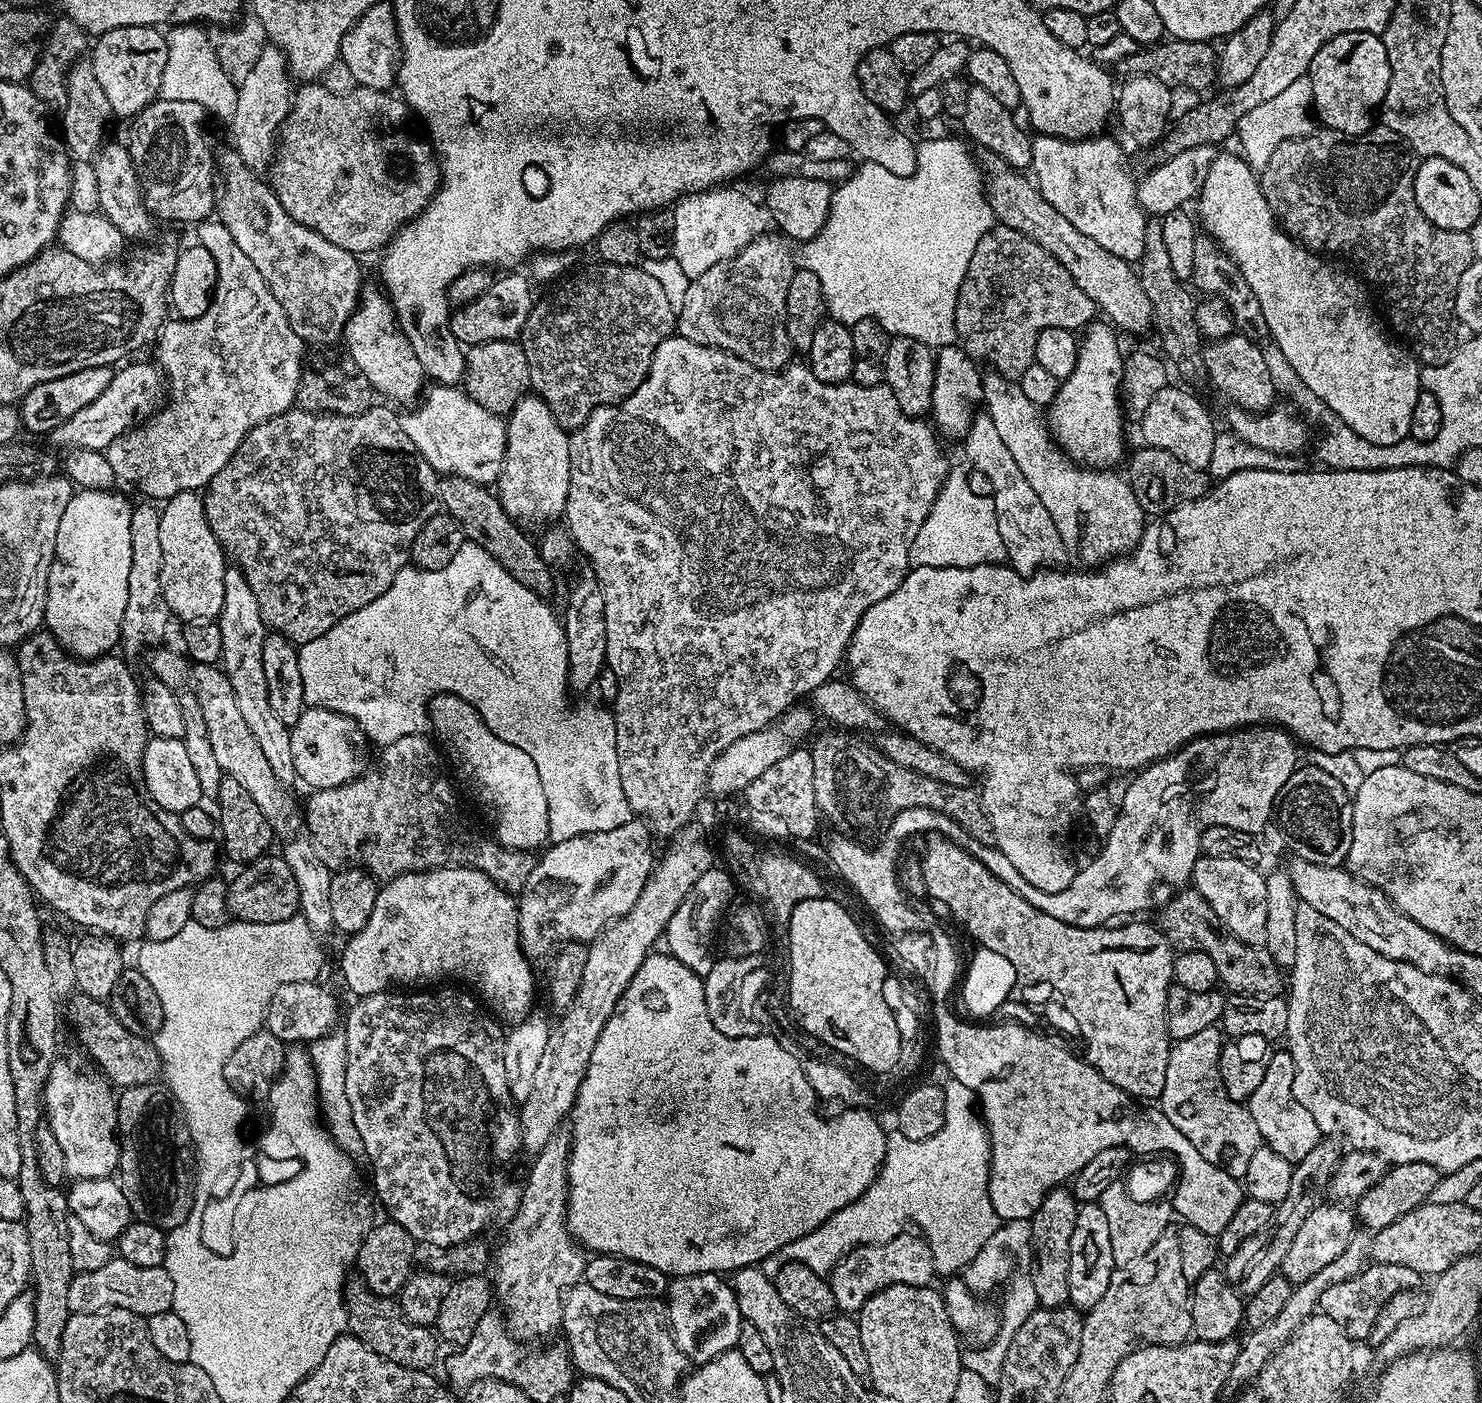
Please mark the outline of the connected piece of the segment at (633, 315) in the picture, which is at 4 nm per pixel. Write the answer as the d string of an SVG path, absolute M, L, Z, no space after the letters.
M596 262L593 268L582 269L577 276L570 277L565 284L558 285L549 296L544 296L541 300L539 297L533 303L530 314L526 318L526 326L520 331L518 342L526 354L528 382L531 391L539 396L542 402L546 402L546 406L550 408L550 414L565 430L580 428L586 422L586 418L590 418L590 414L595 408L601 408L603 404L619 404L627 396L634 394L634 390L638 390L638 386L642 386L642 382L648 376L648 371L652 365L654 350L667 336L676 332L677 315L670 305L669 299L666 298L661 283L644 272L640 266L614 266L613 264Z

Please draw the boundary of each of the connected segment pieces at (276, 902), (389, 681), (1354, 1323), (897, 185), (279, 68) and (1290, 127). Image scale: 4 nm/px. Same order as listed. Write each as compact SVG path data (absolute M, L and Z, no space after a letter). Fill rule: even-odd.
M265 854L243 865L236 877L228 880L228 914L242 923L283 922L300 910L298 883L280 854Z
M466 542L450 558L447 566L442 570L425 572L415 566L405 566L397 573L394 582L383 594L374 598L372 602L346 614L326 634L314 638L310 642L299 645L300 669L302 670L302 690L304 691L305 705L313 708L329 708L338 714L348 716L368 737L373 745L383 746L394 742L399 736L421 734L429 727L428 702L437 694L455 694L467 704L476 708L477 714L490 726L490 730L498 738L510 740L517 744L530 758L534 758L534 766L538 768L538 778L542 778L542 790L546 790L546 806L550 814L550 826L548 827L548 839L552 842L574 838L576 835L586 835L587 832L600 832L614 830L622 826L628 820L633 819L634 813L626 802L626 794L622 794L622 778L618 778L618 750L616 749L616 717L611 711L603 712L592 704L584 704L577 712L568 709L568 647L566 646L566 634L559 615L552 613L551 603L547 599L540 599L526 586L515 580L506 571L495 557L491 556L480 545ZM388 596L408 596L408 632L404 636L396 636L396 632L388 630Z
M1369 1263L1367 1268L1362 1269L1354 1278L1338 1282L1322 1294L1318 1308L1323 1315L1334 1318L1342 1330L1352 1340L1357 1342L1367 1341L1372 1335L1372 1327L1386 1302L1394 1298L1402 1290L1420 1288L1422 1282L1421 1273L1410 1270L1410 1266L1394 1266L1393 1264Z
M928 140L922 144L922 159L916 167L916 172L910 177L898 177L890 174L881 165L865 162L857 167L853 175L843 181L833 191L832 201L828 207L828 217L824 228L812 240L807 241L808 260L806 267L818 274L818 282L822 282L822 294L826 312L833 320L841 320L843 324L852 325L859 320L876 320L892 336L909 336L918 338L918 342L928 345L933 350L950 348L957 343L956 335L956 299L962 286L962 278L966 278L966 270L970 266L970 258L974 254L974 246L994 227L992 208L988 204L986 188L980 185L980 172L968 153L967 143L959 144L956 140Z
M275 44L264 46L246 78L239 81L237 109L230 122L234 140L232 146L253 172L267 171L275 157L279 127L291 108L290 82L292 83L288 62L283 50Z
M1307 75L1298 78L1296 82L1291 83L1282 94L1275 95L1274 98L1267 99L1262 106L1257 106L1250 110L1245 117L1235 125L1235 135L1240 136L1242 155L1253 170L1259 170L1270 162L1270 154L1282 142L1309 136L1314 130L1314 109L1312 106L1312 87L1308 81Z

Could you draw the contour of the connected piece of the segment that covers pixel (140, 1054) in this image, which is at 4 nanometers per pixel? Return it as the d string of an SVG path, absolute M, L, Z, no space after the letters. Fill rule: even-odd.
M88 996L76 998L72 1004L72 1020L72 1028L81 1046L96 1059L97 1066L101 1068L97 1069L109 1084L123 1090L139 1084L151 1084L157 1079L161 1069L153 1043L126 1029L105 1001L91 1000Z

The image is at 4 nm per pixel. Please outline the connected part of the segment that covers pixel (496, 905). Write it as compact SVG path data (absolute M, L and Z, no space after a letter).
M449 866L446 868L429 868L426 872L403 872L401 876L396 876L392 880L387 881L377 891L374 910L370 910L370 918L366 922L366 926L362 926L362 930L351 933L345 939L348 941L345 942L344 953L340 956L340 972L344 975L344 984L353 992L353 997L359 998L370 994L378 994L379 992L387 992L390 986L432 986L435 985L432 984L435 980L457 980L460 983L457 985L471 990L485 1005L488 1003L489 1006L487 1005L487 1007L497 1017L505 1016L508 1022L523 1021L527 1017L524 1015L532 1008L532 999L536 996L536 976L532 973L531 966L528 965L530 963L529 957L520 943L519 917L520 910L517 897L505 892L503 888L499 888L481 868Z

